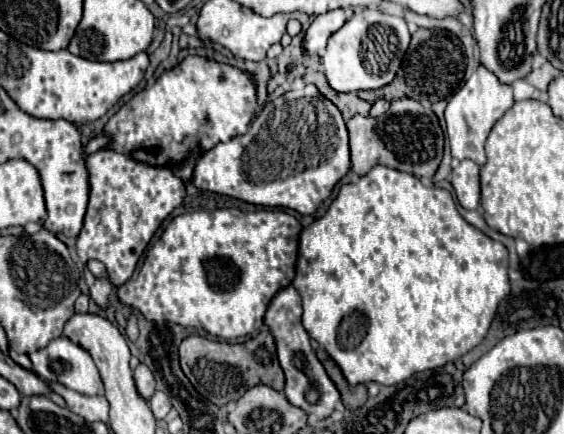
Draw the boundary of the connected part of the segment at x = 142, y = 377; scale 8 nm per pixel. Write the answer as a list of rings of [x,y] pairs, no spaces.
[[[139,363],[139,367],[133,371],[133,379],[135,379],[135,385],[137,385],[137,391],[141,393],[141,397],[147,401],[153,391],[155,391],[155,377],[153,373],[149,371],[147,365]]]

